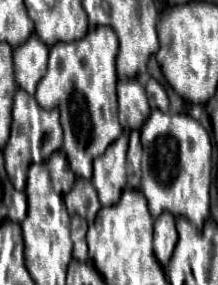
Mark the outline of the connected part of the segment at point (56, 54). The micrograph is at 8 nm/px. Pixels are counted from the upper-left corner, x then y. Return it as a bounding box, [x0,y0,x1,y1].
[36,27,122,177]

